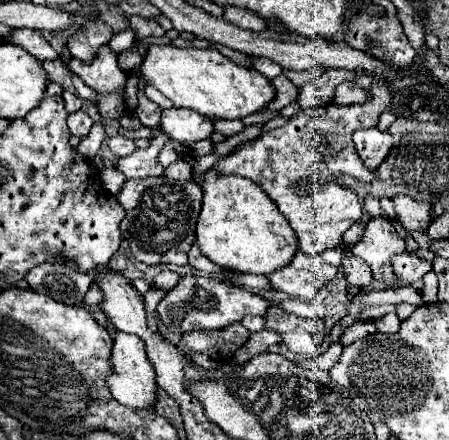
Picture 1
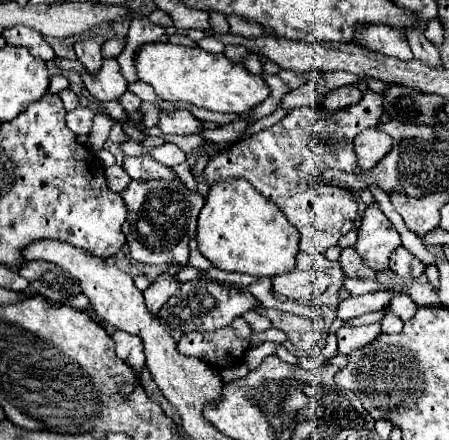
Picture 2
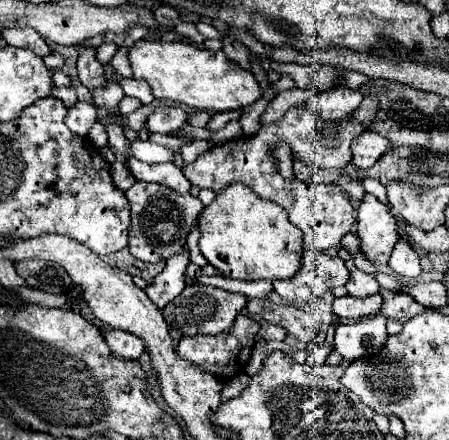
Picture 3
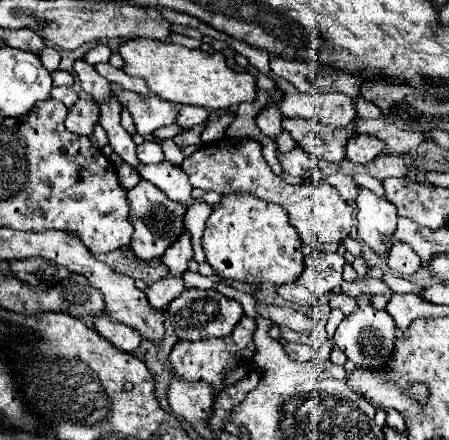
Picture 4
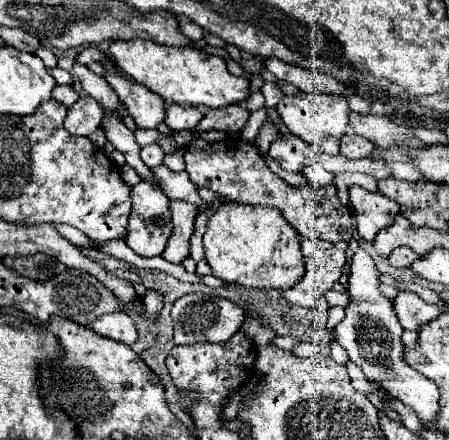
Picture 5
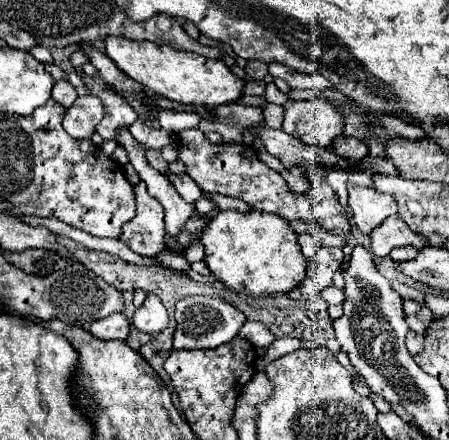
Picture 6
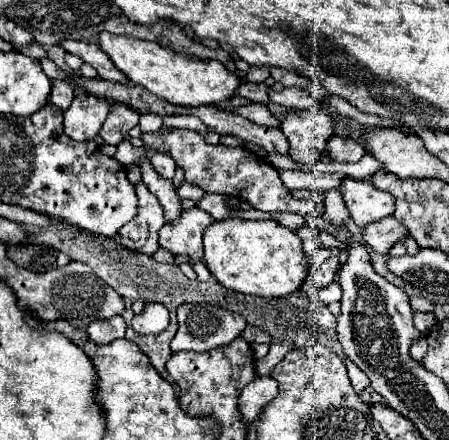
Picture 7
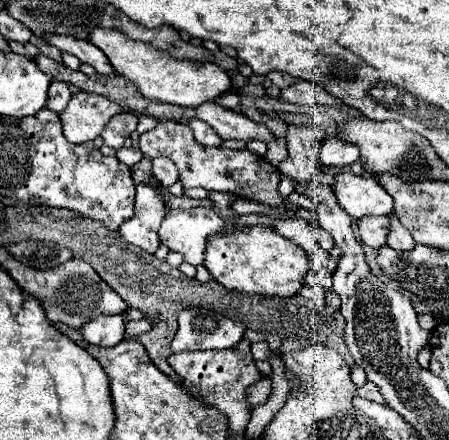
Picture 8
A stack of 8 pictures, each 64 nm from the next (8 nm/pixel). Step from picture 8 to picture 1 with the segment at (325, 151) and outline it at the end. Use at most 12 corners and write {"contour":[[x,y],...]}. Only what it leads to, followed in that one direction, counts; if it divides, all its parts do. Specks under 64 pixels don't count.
{"contour":[[356,132],[358,156],[376,170],[394,146],[390,132]]}

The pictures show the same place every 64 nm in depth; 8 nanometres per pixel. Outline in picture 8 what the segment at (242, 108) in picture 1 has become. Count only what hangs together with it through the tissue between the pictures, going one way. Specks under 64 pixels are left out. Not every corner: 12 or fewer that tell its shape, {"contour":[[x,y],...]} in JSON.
{"contour":[[104,28],[90,42],[146,98],[200,106],[230,88],[214,62],[174,60]]}

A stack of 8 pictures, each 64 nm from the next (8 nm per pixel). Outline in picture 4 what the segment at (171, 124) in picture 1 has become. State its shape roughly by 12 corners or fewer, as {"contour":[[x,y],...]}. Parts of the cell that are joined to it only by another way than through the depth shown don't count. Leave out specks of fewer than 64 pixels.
{"contour":[[112,84],[142,136],[176,118],[176,104]]}

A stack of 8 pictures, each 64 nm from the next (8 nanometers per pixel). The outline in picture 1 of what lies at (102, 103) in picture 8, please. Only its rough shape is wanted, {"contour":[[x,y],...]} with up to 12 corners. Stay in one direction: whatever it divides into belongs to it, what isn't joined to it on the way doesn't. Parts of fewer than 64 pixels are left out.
{"contour":[[84,110],[68,114],[74,136],[88,136],[92,118]]}

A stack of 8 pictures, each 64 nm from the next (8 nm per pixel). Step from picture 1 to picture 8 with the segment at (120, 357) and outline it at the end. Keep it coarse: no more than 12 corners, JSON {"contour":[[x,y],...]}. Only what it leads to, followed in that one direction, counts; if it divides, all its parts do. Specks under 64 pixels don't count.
{"contour":[[98,316],[82,326],[90,344],[124,340],[122,316]]}

